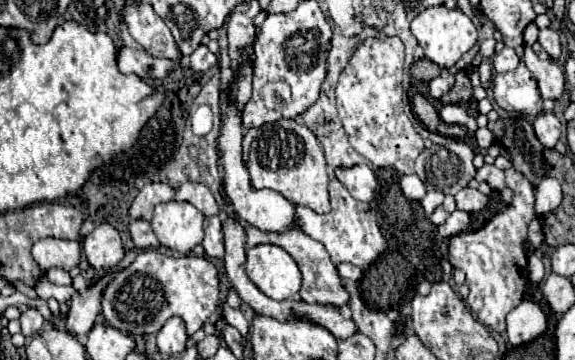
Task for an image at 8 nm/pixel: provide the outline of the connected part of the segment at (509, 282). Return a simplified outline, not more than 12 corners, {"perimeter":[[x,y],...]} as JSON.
{"perimeter":[[506,171],[512,203],[454,235],[466,303],[498,333],[528,281],[526,227],[536,187]]}

